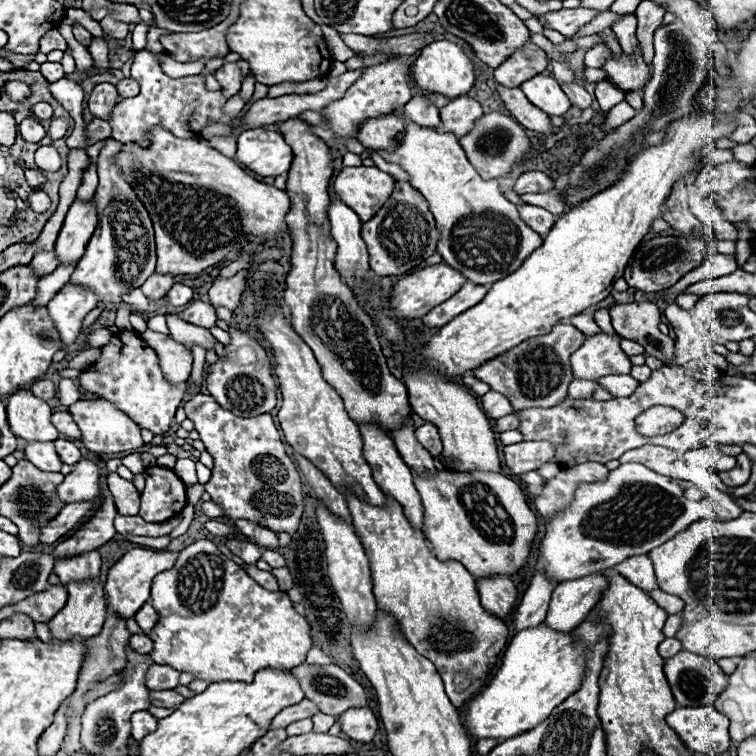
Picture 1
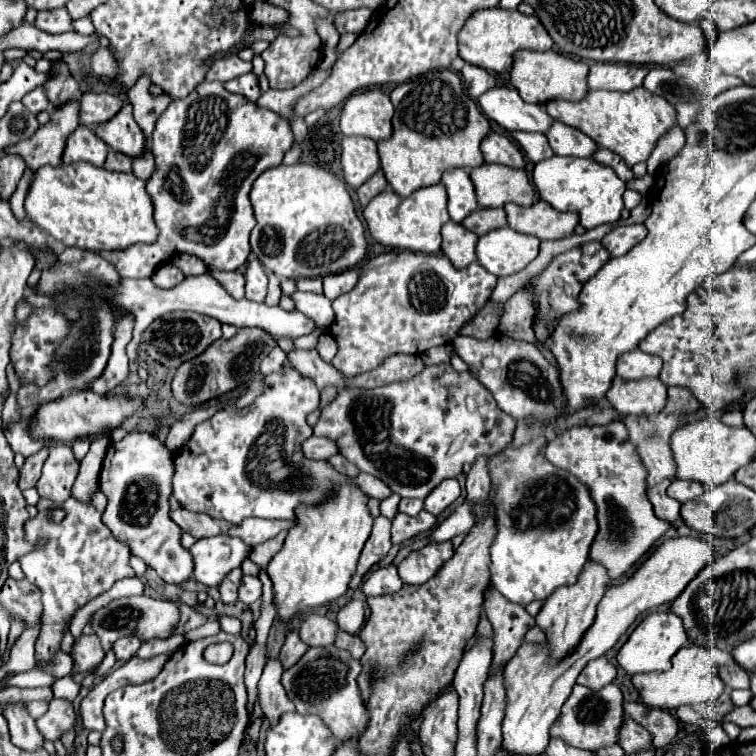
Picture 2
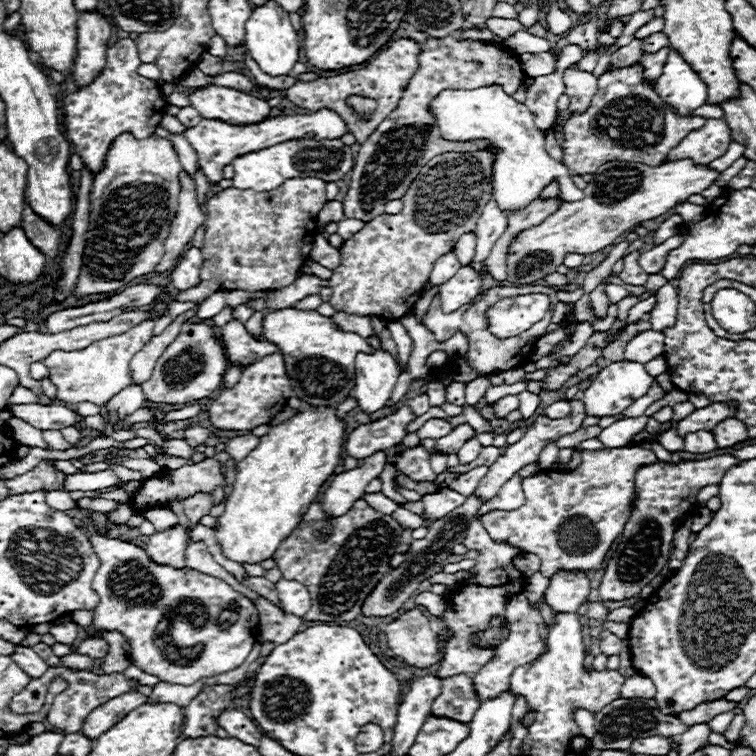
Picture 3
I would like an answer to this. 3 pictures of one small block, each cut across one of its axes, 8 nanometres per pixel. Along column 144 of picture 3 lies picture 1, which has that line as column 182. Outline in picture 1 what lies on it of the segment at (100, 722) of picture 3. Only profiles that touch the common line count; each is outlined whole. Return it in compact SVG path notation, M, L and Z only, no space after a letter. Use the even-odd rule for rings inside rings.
M150 690L148 692L148 698L150 698L150 704L152 706L160 706L160 708L172 708L172 706L178 706L182 704L182 700L186 700L184 696L180 696L178 692L174 690Z

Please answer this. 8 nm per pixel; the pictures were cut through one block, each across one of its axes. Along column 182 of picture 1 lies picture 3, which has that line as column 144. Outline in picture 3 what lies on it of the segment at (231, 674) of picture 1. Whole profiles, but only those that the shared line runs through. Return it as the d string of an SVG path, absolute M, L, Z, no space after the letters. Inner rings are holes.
M90 532L88 536L92 538L92 546L100 556L100 568L92 582L100 602L94 610L92 626L96 630L118 630L130 644L130 658L136 668L158 676L164 682L188 686L202 678L234 670L246 660L256 644L258 626L258 610L250 598L232 590L230 584L220 578L196 572L192 568L156 564L144 548L130 542L98 536L96 532Z

